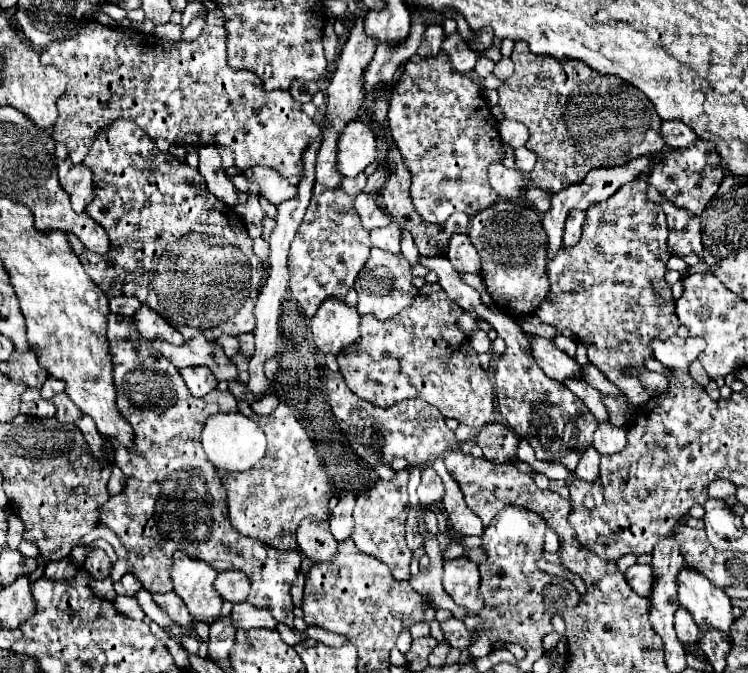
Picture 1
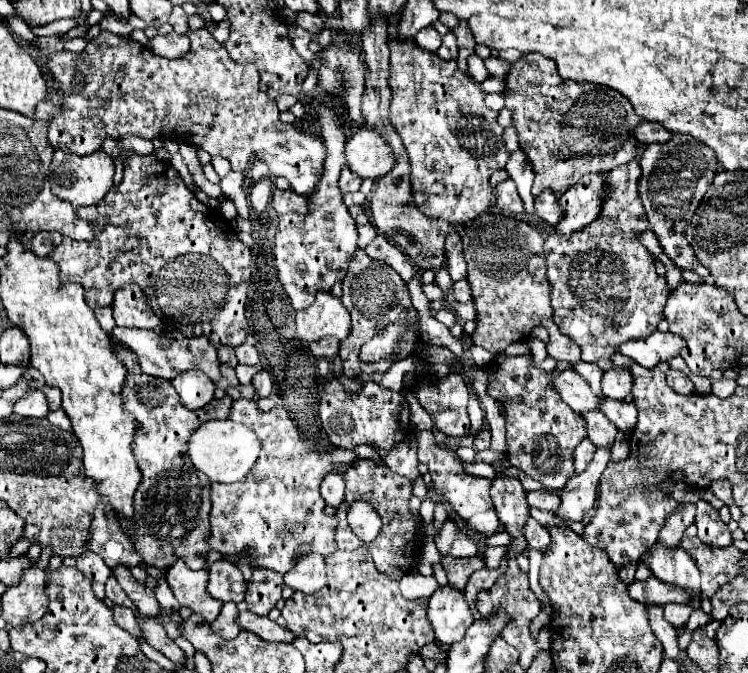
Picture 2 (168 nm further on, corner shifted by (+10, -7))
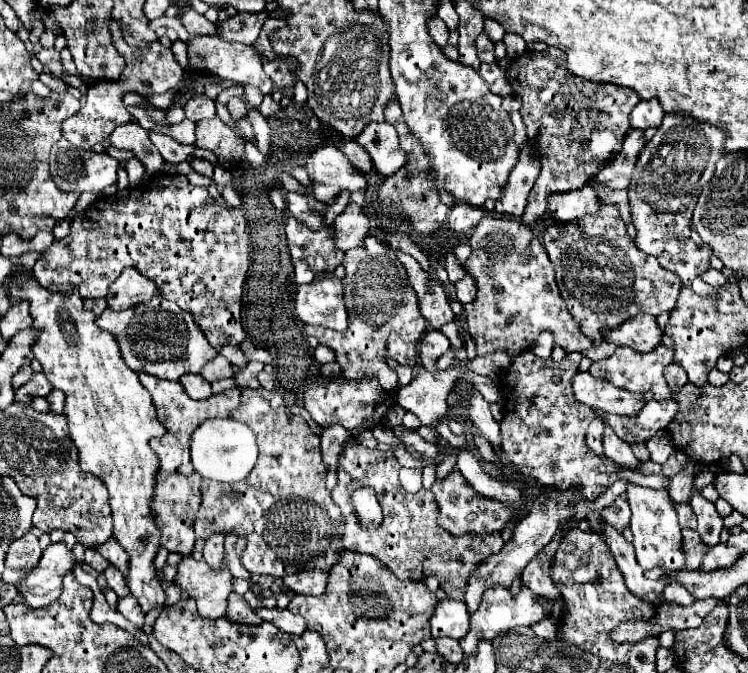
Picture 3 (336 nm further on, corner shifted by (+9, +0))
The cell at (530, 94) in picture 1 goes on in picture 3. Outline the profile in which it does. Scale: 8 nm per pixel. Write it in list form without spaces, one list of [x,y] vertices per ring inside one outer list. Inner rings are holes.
[[[547,48],[543,52],[525,52],[511,60],[507,68],[507,82],[515,94],[521,96],[521,118],[527,128],[527,138],[537,150],[541,172],[535,180],[535,186],[529,194],[527,208],[523,214],[525,224],[535,222],[547,212],[547,196],[553,192],[571,192],[581,188],[601,166],[607,162],[613,152],[617,152],[631,130],[629,114],[641,102],[639,94],[631,88],[623,88],[617,84],[591,84],[587,80],[579,80],[579,76],[567,72],[567,56],[559,48]]]

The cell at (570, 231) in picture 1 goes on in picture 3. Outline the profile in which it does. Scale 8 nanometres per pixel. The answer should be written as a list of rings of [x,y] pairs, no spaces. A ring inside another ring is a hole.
[[[631,130],[623,142],[623,148],[611,156],[603,168],[595,176],[591,176],[591,182],[587,184],[601,184],[609,190],[625,190],[629,186],[639,150],[643,148],[643,132],[641,130]]]

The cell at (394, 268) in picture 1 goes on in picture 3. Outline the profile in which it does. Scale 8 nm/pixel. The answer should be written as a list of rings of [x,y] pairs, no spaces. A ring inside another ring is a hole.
[[[375,236],[365,238],[363,244],[345,252],[343,266],[343,292],[349,312],[349,328],[343,334],[323,334],[323,328],[317,326],[305,326],[305,330],[309,336],[315,336],[319,344],[335,350],[337,364],[341,366],[341,374],[347,380],[377,378],[383,390],[393,392],[399,388],[399,378],[397,372],[393,372],[385,364],[385,358],[415,366],[417,342],[427,330],[427,320],[423,320],[419,312],[419,300],[415,296],[415,290],[407,282],[405,268],[383,240]]]

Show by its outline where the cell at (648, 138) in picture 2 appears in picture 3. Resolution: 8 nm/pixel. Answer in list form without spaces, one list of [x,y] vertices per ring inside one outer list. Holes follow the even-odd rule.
[[[641,100],[637,104],[637,108],[633,108],[631,112],[631,126],[639,128],[639,130],[647,130],[647,128],[659,128],[659,124],[663,122],[663,108],[659,104],[659,100]]]

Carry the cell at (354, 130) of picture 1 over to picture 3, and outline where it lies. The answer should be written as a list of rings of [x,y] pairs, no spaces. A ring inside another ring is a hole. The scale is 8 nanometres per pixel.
[[[371,122],[357,138],[355,142],[365,148],[365,152],[371,156],[375,172],[383,176],[395,174],[401,166],[407,164],[407,154],[399,146],[397,132],[387,122]]]

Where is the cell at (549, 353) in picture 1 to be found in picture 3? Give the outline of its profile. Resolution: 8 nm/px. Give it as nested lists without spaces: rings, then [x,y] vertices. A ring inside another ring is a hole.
[[[577,372],[571,384],[573,384],[575,400],[591,406],[593,410],[633,416],[643,406],[639,394],[631,394],[621,388],[615,388],[613,384],[607,384],[605,380],[599,380],[589,372]]]

